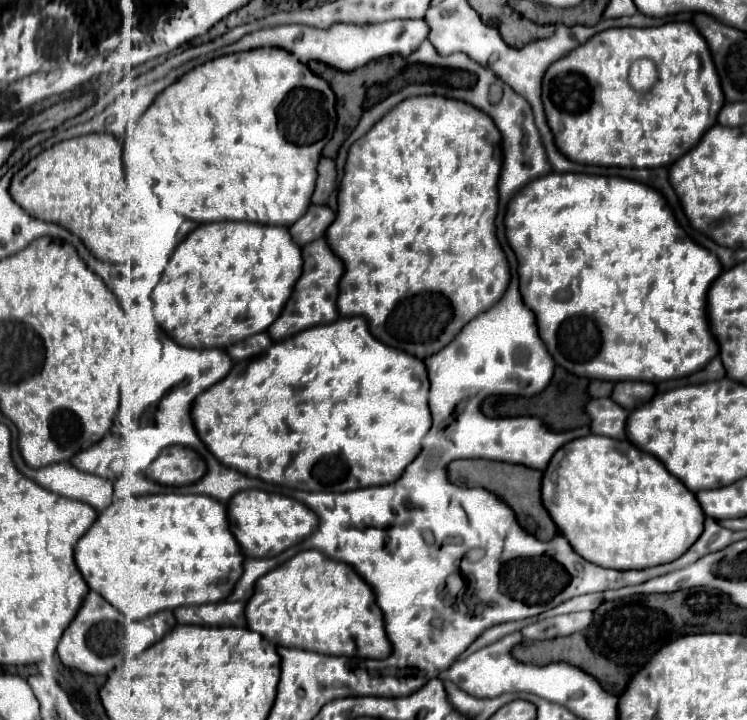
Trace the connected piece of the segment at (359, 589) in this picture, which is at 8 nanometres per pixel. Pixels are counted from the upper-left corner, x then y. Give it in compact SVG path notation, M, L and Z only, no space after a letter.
M304 550L270 574L264 574L246 602L246 620L250 630L280 646L378 660L392 654L384 616L376 606L372 588L352 566L336 562L320 550Z

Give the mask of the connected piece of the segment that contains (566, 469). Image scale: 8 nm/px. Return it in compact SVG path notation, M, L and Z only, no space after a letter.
M600 434L572 440L554 454L542 478L542 502L582 558L618 570L640 570L678 560L704 532L706 520L696 494L674 478L656 456L642 452L630 440L614 440Z

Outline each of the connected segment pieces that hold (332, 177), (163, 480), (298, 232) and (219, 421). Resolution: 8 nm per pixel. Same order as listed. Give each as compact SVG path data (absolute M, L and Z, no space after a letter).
M322 158L318 164L318 190L314 192L312 204L326 204L332 192L338 190L338 172L336 172L336 160L332 158Z
M170 446L148 468L148 476L160 484L186 486L198 482L206 474L204 458L186 446Z
M310 206L308 212L290 226L290 232L298 244L308 244L326 236L326 230L334 222L336 212L328 206Z
M350 316L350 318L338 318L336 322L314 326L308 330L302 330L294 336L284 338L280 342L274 342L262 356L254 360L240 360L238 364L232 366L230 374L210 386L206 392L202 392L192 406L192 418L194 426L198 430L198 436L204 440L204 444L214 452L214 456L224 464L234 470L240 470L242 474L250 474L252 478L260 478L264 482L280 484L280 486L290 486L296 490L330 490L330 492L346 492L346 490L356 490L356 488L366 488L366 486L382 486L396 482L398 476L406 470L406 466L420 454L422 450L422 440L432 428L432 414L428 406L428 392L430 392L430 380L428 380L428 370L426 364L412 356L406 354L398 348L386 346L378 338L370 334L368 320L364 316Z

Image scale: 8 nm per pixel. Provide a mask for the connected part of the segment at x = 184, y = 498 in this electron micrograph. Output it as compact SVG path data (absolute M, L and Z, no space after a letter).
M150 494L112 502L78 540L74 560L86 584L130 620L142 620L160 610L174 610L178 606L222 602L244 574L244 554L230 532L226 506L198 494Z

